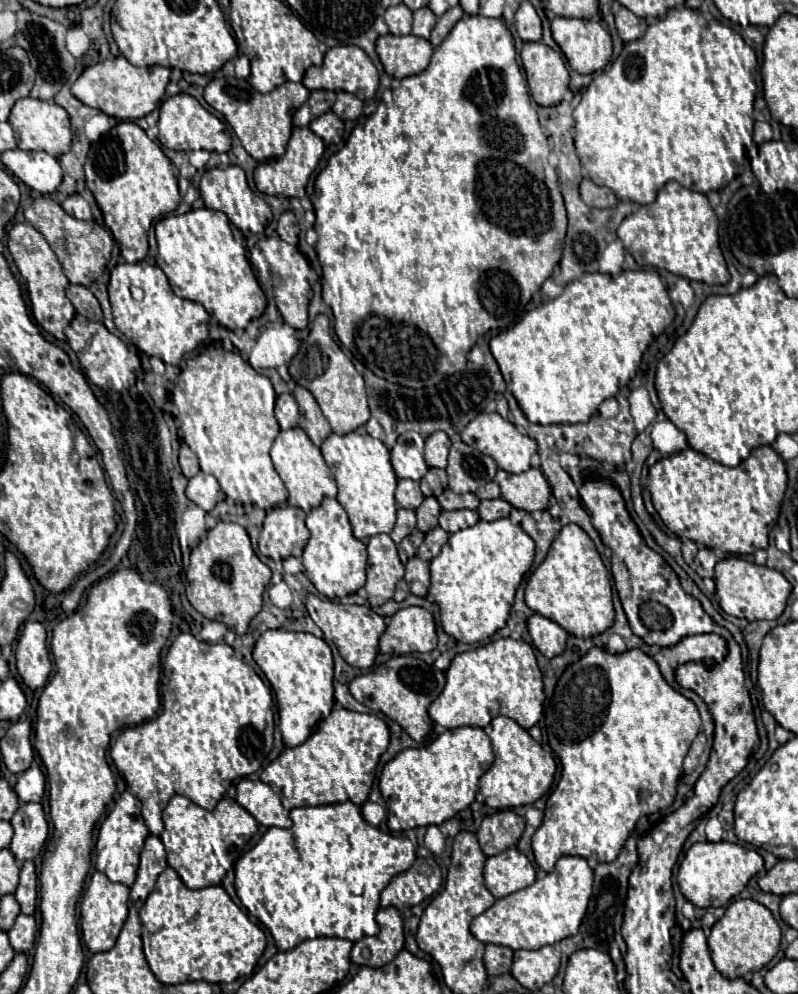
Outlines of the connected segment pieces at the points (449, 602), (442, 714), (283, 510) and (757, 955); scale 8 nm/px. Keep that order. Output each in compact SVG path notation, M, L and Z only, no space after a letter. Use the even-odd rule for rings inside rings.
M499 518L493 522L479 520L475 526L449 534L447 544L441 548L439 556L431 560L431 588L427 598L439 606L441 626L455 640L463 642L481 642L491 638L499 628L505 626L509 618L509 610L515 598L515 590L521 584L523 576L529 572L535 556L535 544L531 536L509 518Z
M499 638L475 650L461 652L445 672L447 684L429 706L429 716L443 728L479 726L485 728L495 716L507 716L529 730L543 712L543 680L533 648L525 640Z
M289 505L275 506L265 516L259 536L259 552L273 560L283 560L289 556L299 558L307 540L309 530L305 526L305 512Z
M735 900L715 922L709 936L709 950L715 968L727 978L743 978L747 972L761 970L779 952L781 928L773 914L755 900Z

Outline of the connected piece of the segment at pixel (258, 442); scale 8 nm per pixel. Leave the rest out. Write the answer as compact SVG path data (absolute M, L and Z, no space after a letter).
M214 342L199 356L187 360L187 366L174 383L163 410L174 417L180 439L197 454L201 470L217 478L225 496L241 504L271 508L287 500L287 488L269 458L271 444L281 430L274 415L275 398L277 394L267 376L255 372L239 354L225 350L221 342Z

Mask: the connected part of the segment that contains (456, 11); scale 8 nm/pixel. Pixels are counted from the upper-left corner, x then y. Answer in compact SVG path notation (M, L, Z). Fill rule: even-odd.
M459 4L453 6L453 8L449 8L449 10L447 10L439 20L437 20L437 24L435 24L433 32L431 32L429 42L431 42L433 46L439 46L441 40L451 32L451 28L455 26L455 22L457 22L461 16L463 16L463 8L461 8Z

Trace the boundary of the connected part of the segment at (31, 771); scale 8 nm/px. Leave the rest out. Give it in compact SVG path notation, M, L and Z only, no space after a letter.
M31 766L23 774L19 774L15 794L19 796L21 802L39 802L43 792L45 792L45 776L39 766Z

